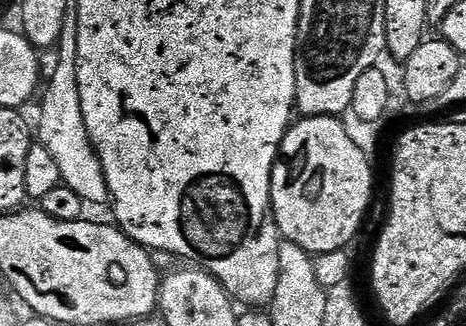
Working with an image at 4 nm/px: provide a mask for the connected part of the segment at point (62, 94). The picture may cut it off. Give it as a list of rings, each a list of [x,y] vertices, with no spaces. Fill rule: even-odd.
[[[58,63],[54,67],[54,76],[50,79],[50,84],[41,92],[42,108],[38,111],[38,135],[36,131],[37,142],[44,145],[44,149],[48,149],[48,153],[52,153],[53,160],[56,161],[57,168],[60,169],[60,177],[62,183],[68,189],[72,189],[87,204],[107,202],[108,192],[106,190],[106,178],[102,172],[102,166],[98,160],[98,154],[94,151],[94,146],[90,143],[90,138],[86,133],[86,126],[82,121],[80,113],[80,95],[78,93],[78,82],[74,76],[75,64]]]

